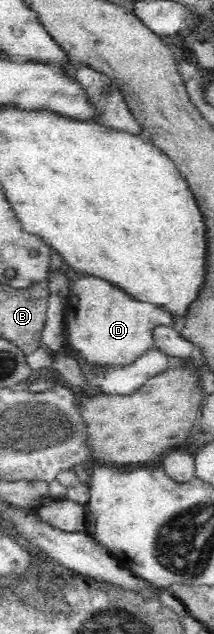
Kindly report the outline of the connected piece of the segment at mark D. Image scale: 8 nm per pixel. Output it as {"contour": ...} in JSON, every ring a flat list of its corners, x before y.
{"contour":[[86,275,71,282,68,311,65,314,66,349,81,354,92,366,127,366,152,348,155,327,179,327,180,324,176,316,162,306,134,299,103,278]]}

